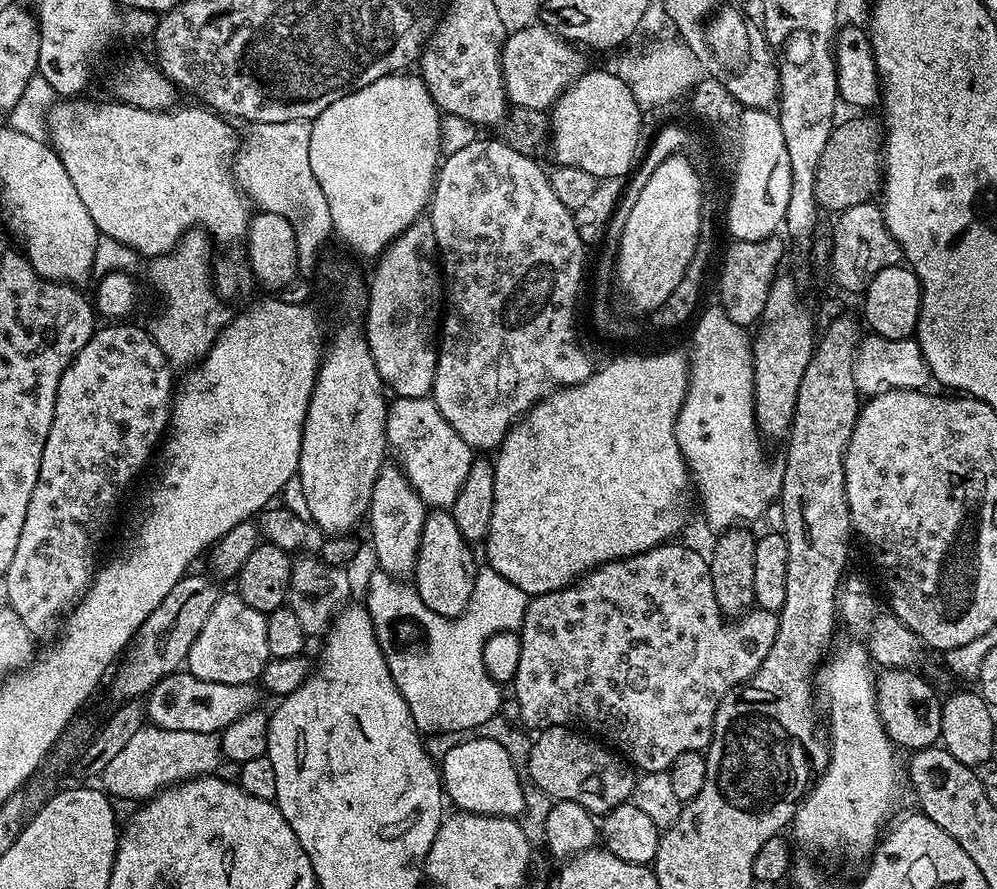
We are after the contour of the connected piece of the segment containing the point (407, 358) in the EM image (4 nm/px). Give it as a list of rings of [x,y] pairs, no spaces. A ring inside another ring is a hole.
[[[417,222],[411,224],[406,230],[402,230],[402,234],[398,234],[398,238],[394,238],[394,242],[388,244],[388,249],[380,253],[375,261],[376,269],[372,272],[372,284],[366,288],[366,315],[362,320],[364,337],[368,339],[368,349],[370,354],[374,354],[374,366],[378,366],[378,374],[384,380],[385,389],[394,390],[393,393],[402,394],[406,398],[427,397],[434,386],[434,374],[436,373],[436,357],[438,355],[438,316],[436,320],[436,280],[438,284],[438,275],[441,273],[441,265],[438,263],[438,249],[436,247],[436,239],[434,238],[434,226],[430,222]]]

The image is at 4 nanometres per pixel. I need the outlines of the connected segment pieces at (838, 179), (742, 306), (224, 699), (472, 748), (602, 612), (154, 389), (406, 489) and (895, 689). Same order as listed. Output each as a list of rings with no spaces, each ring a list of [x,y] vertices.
[[[852,114],[849,120],[841,119],[833,128],[830,139],[826,141],[826,150],[818,162],[818,174],[814,178],[816,203],[821,209],[826,208],[831,214],[844,212],[850,206],[869,203],[872,196],[882,188],[882,128],[872,114]]]
[[[769,238],[758,242],[738,240],[729,243],[729,248],[724,252],[724,261],[720,264],[718,304],[736,324],[752,326],[760,319],[762,310],[766,306],[766,298],[770,294],[770,286],[781,271],[780,259],[784,256],[785,241],[776,239]]]
[[[187,670],[171,672],[166,678],[156,683],[146,695],[146,716],[155,727],[162,730],[190,730],[191,732],[219,733],[234,718],[253,711],[260,700],[261,693],[256,693],[257,685],[223,684],[199,680]]]
[[[481,736],[469,737],[468,741],[456,744],[442,760],[442,787],[444,795],[449,801],[456,803],[455,807],[465,812],[482,813],[489,816],[519,817],[525,806],[525,787],[522,786],[521,773],[513,764],[513,760],[498,742]]]
[[[665,542],[656,548],[627,556],[625,560],[611,560],[600,564],[592,571],[584,573],[575,584],[567,584],[562,590],[541,592],[529,599],[524,621],[518,629],[520,653],[514,657],[516,666],[514,698],[518,702],[520,720],[529,729],[543,730],[559,724],[575,726],[599,738],[605,745],[611,746],[628,761],[629,765],[637,769],[640,767],[641,773],[666,772],[672,767],[674,758],[678,758],[678,754],[704,752],[707,749],[712,737],[714,714],[722,698],[730,689],[737,688],[748,680],[758,670],[758,666],[762,666],[762,658],[766,658],[766,654],[770,654],[770,646],[774,646],[780,618],[777,613],[756,606],[735,618],[726,619],[723,609],[718,606],[714,598],[714,582],[710,578],[710,566],[705,553],[703,556],[702,553],[695,552],[684,544],[676,543],[680,542]]]
[[[132,322],[97,327],[58,382],[54,422],[50,422],[50,434],[46,434],[38,482],[34,482],[34,494],[30,494],[30,506],[26,506],[18,550],[14,550],[14,559],[2,578],[8,595],[6,604],[22,618],[23,625],[37,641],[47,641],[55,628],[57,631],[62,618],[67,617],[77,600],[88,591],[98,567],[96,551],[112,524],[116,503],[123,498],[128,483],[143,470],[152,451],[155,448],[157,451],[172,419],[174,369],[166,354],[158,350],[151,331],[128,323]]]
[[[385,464],[380,468],[371,492],[371,506],[366,520],[367,523],[370,522],[370,538],[377,567],[394,578],[404,578],[407,577],[406,574],[411,575],[415,571],[422,526],[425,525],[428,508],[403,471],[397,465],[394,466]]]
[[[885,668],[876,677],[876,709],[880,715],[880,721],[888,739],[893,745],[900,744],[907,750],[933,747],[939,741],[940,727],[942,726],[942,714],[940,713],[941,697],[936,697],[936,692],[916,673],[916,670],[907,668]]]

